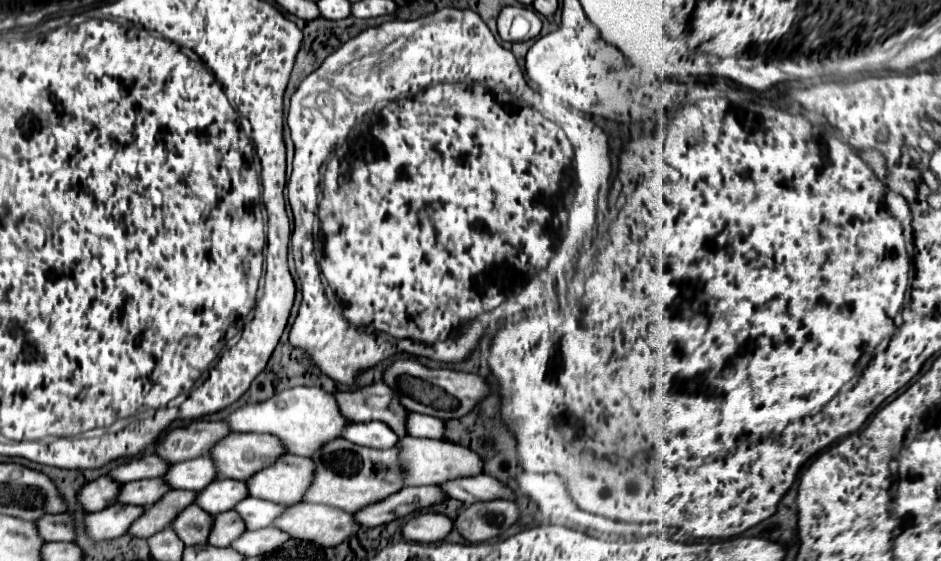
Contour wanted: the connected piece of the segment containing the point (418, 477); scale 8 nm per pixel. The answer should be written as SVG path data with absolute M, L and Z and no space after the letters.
M404 436L398 442L400 460L406 468L406 486L424 486L424 484L442 484L456 480L460 476L478 476L484 472L484 460L470 448L462 448L460 444L428 440L428 438L412 438Z

